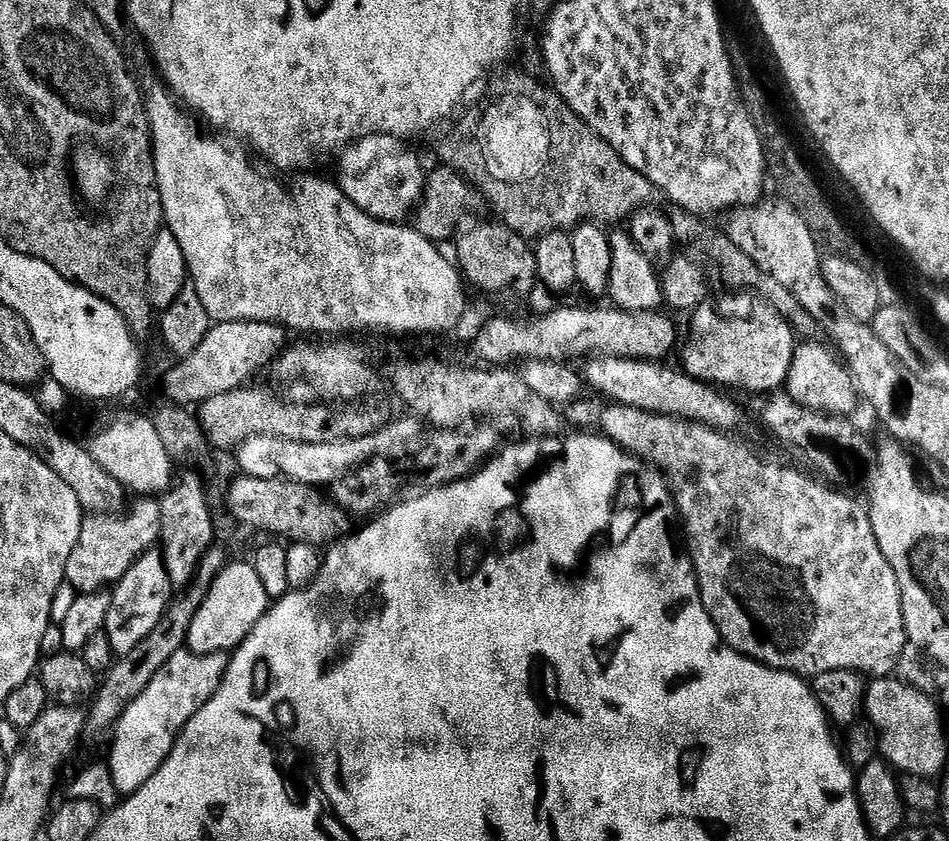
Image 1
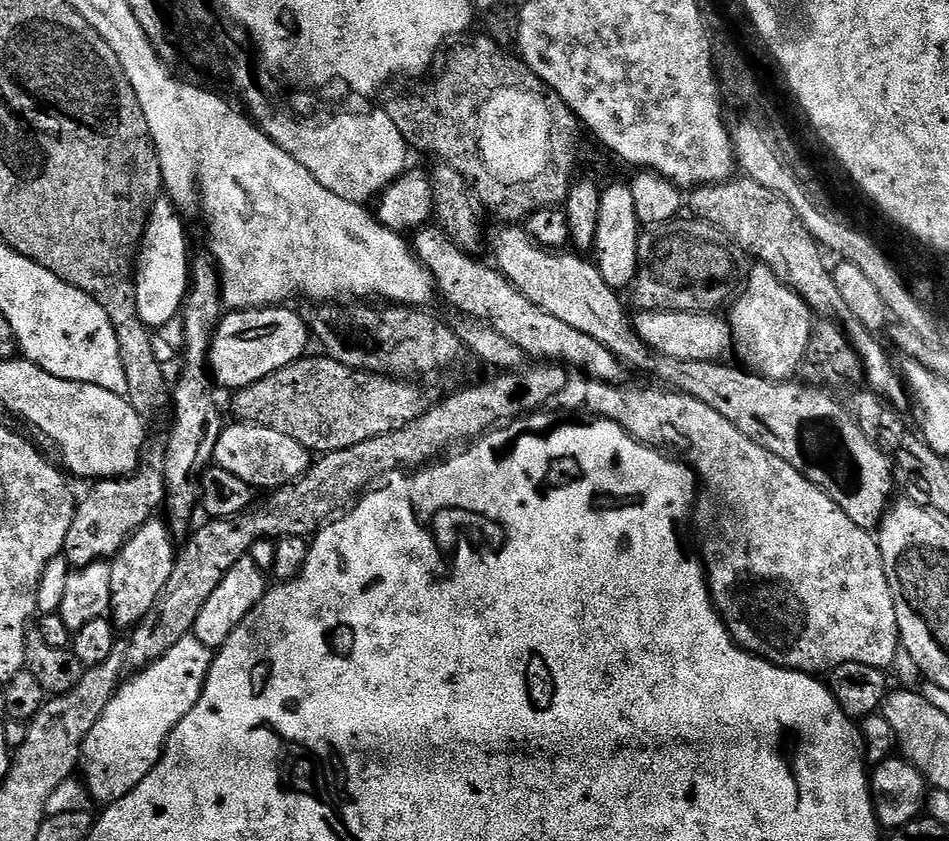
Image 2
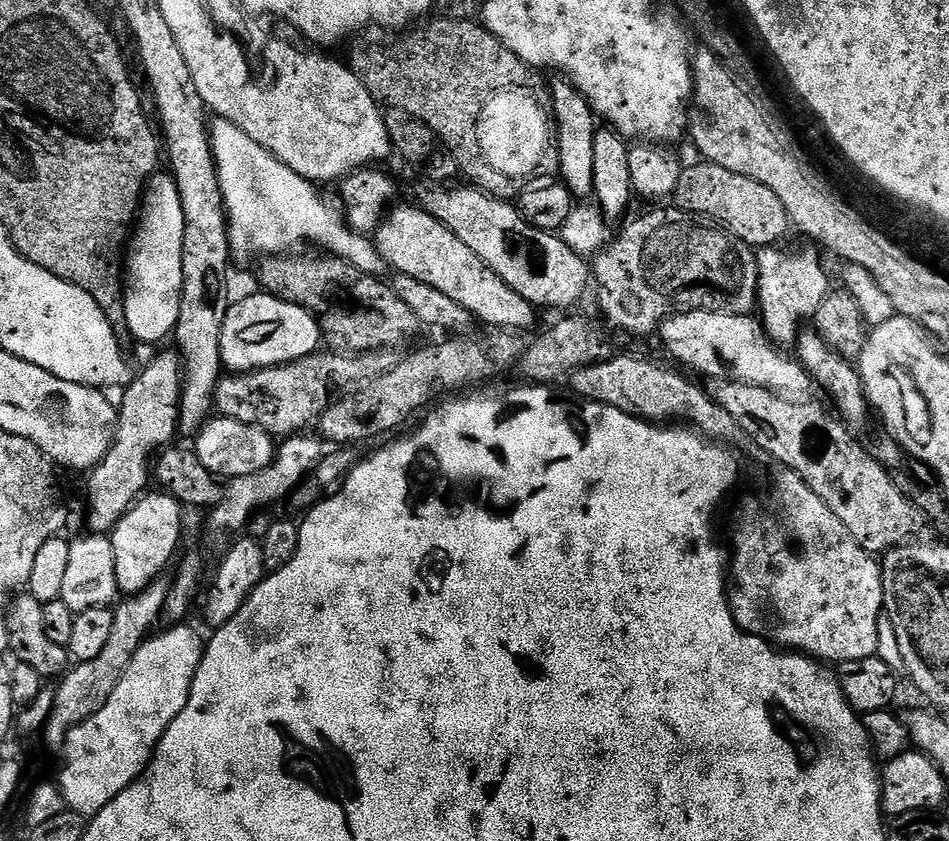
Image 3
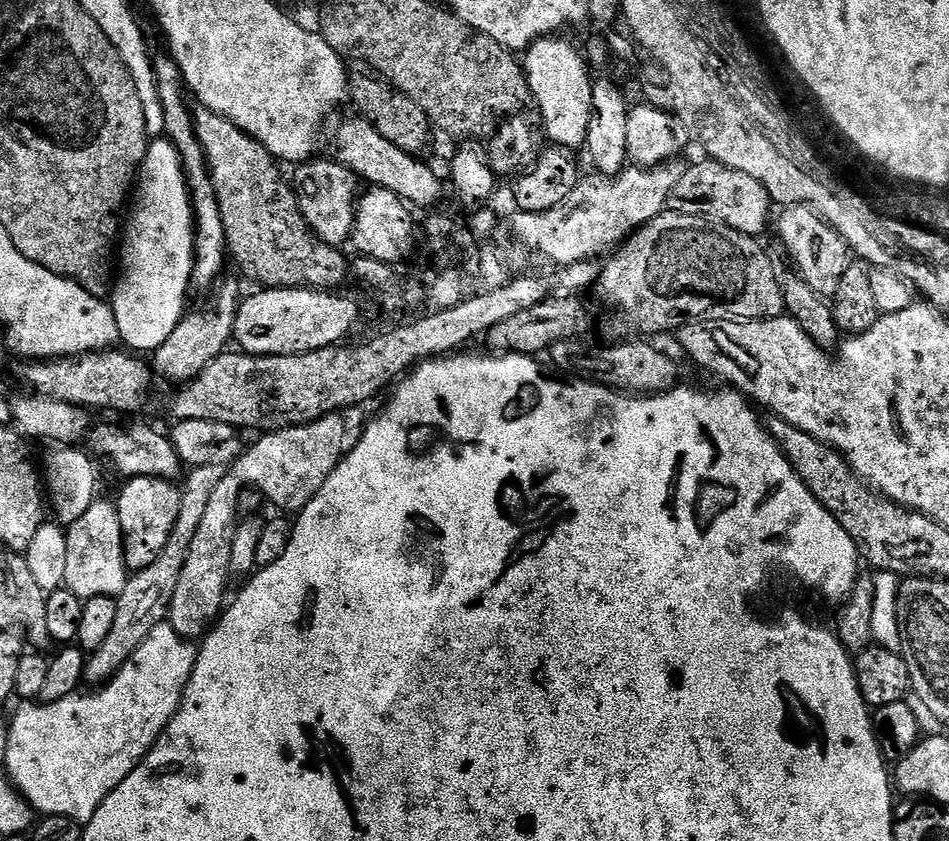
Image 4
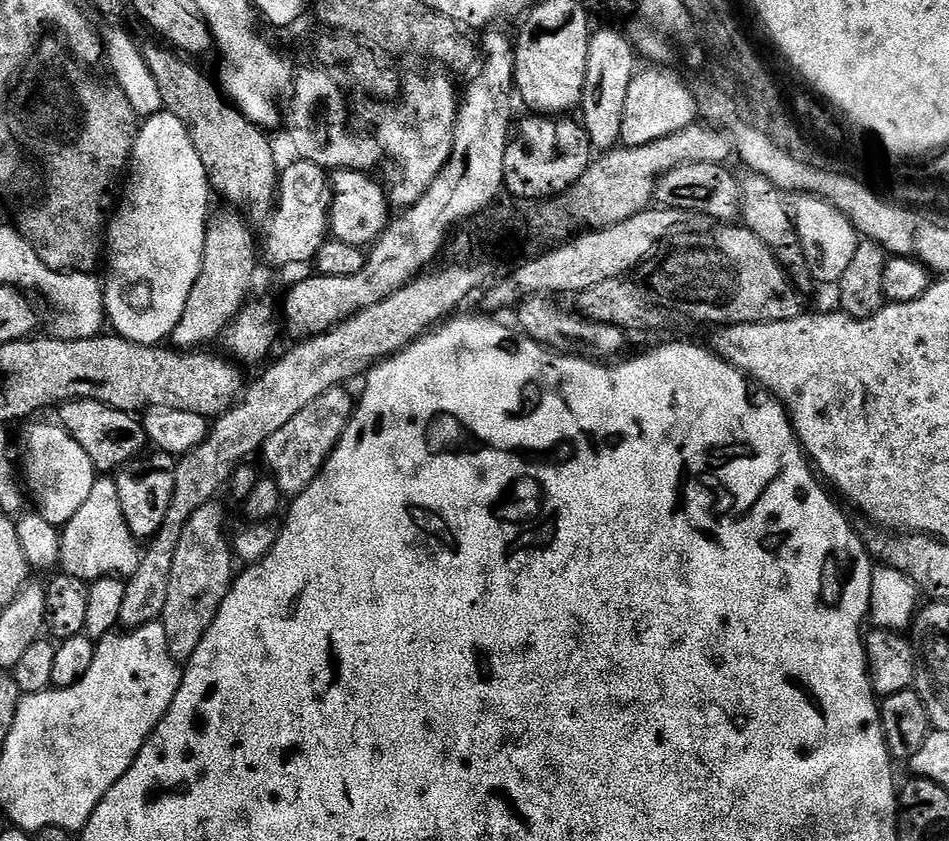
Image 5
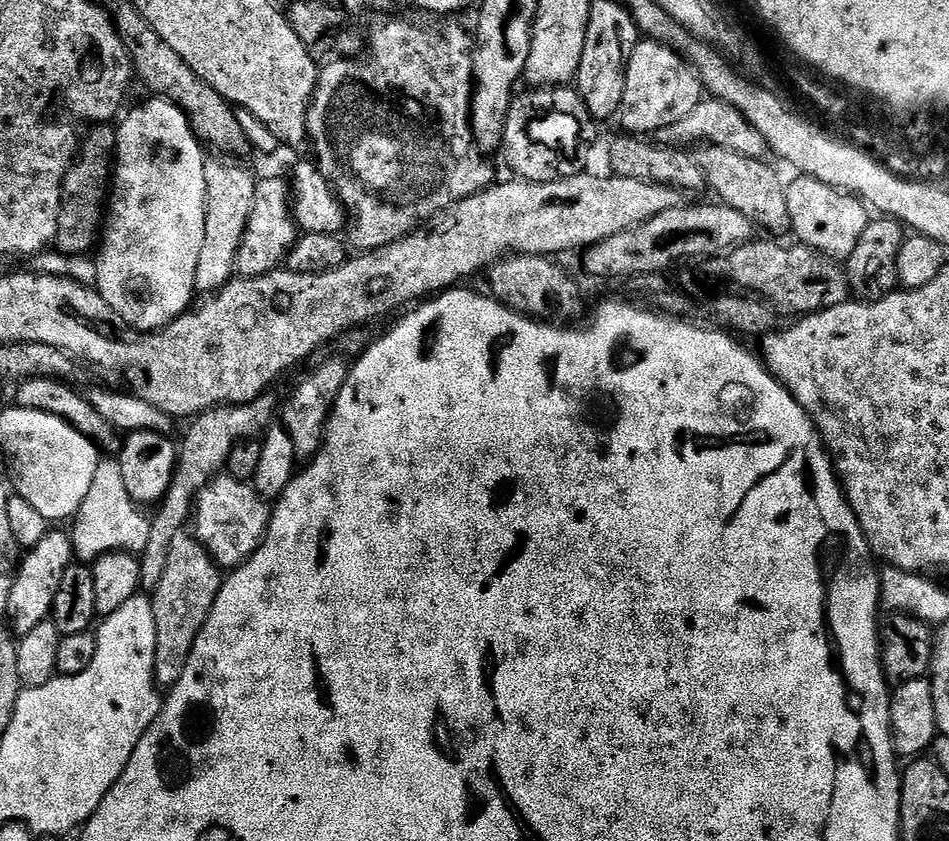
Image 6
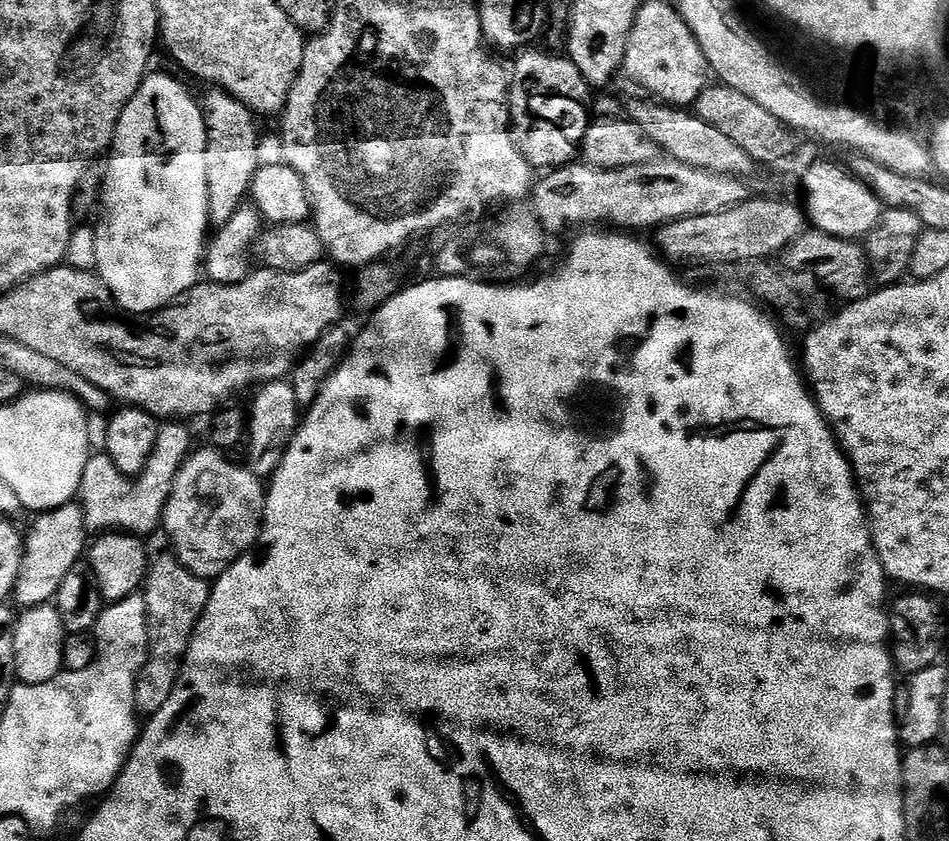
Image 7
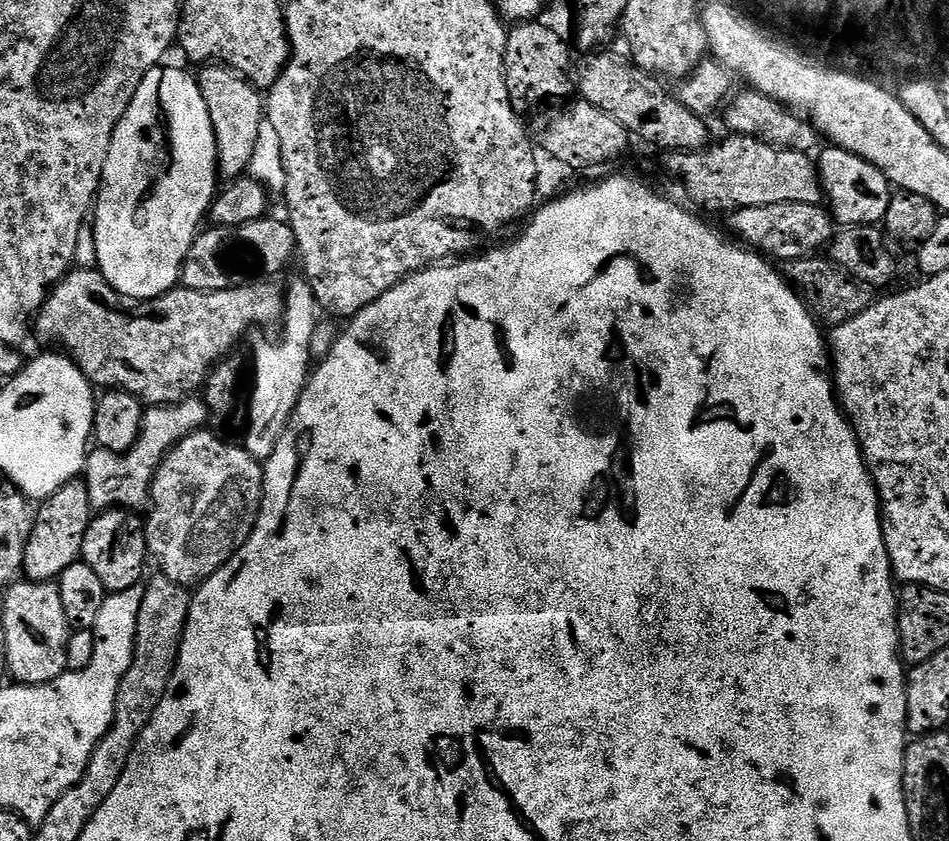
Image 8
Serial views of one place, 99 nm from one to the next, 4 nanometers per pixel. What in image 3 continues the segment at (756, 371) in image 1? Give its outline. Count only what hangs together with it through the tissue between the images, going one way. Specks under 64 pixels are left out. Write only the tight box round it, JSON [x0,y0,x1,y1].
[756,246,830,346]

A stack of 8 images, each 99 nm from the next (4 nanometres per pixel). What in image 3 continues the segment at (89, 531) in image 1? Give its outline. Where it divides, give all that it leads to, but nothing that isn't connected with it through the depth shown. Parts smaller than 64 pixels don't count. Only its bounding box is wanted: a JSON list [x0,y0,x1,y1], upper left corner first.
[87,351,185,533]

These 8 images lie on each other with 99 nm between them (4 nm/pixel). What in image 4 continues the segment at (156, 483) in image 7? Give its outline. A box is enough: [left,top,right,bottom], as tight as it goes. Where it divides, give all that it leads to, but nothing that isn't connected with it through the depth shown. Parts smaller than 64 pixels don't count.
[64,498,130,601]

